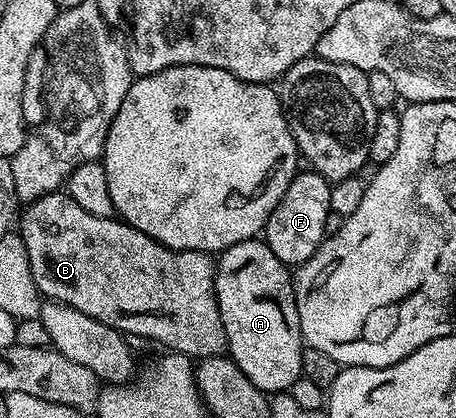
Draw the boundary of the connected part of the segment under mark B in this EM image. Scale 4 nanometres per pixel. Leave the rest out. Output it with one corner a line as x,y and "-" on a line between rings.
65,190
48,192
48,194
40,196
37,200
28,201
20,213
19,226
20,224
19,233
23,244
27,248
28,261
31,266
31,274
34,275
35,286
46,301
71,306
75,310
79,310
79,314
87,314
87,318
95,318
107,326
118,328
126,337
142,336
145,340
154,340
155,343
162,344
165,350
173,354
180,354
190,358
204,358
207,356
220,356
226,351
223,318
219,314
219,302
217,301
217,269
214,257
210,253
168,248
159,242
155,242
155,238
135,230
120,218
99,218
95,214
87,214
87,210
83,210
83,206
79,206
79,202
75,202
75,198
71,198
68,191

